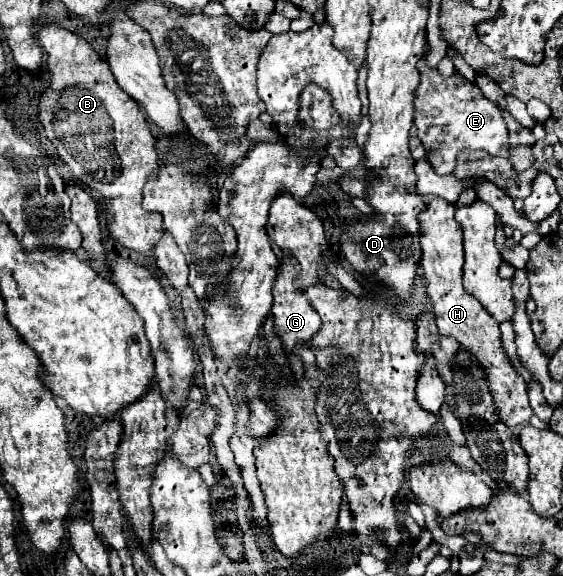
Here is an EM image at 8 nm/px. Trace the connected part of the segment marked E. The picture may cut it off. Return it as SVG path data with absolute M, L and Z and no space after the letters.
M426 55L420 59L418 73L420 73L420 85L416 87L416 93L414 93L414 127L416 127L416 137L422 141L422 145L426 149L426 159L430 161L430 165L434 167L434 171L438 175L454 173L456 157L464 149L480 149L494 157L510 157L508 127L506 127L502 111L496 103L486 99L482 95L482 91L474 83L466 81L462 75L454 73L450 77L442 77L438 73L438 69L432 69L426 63Z

